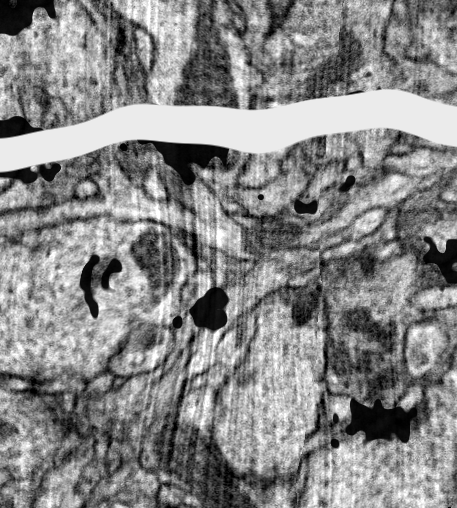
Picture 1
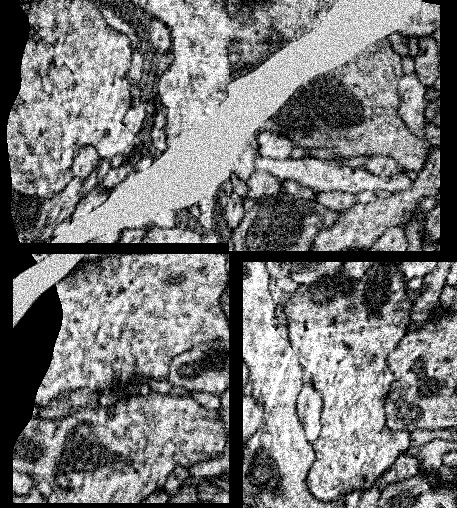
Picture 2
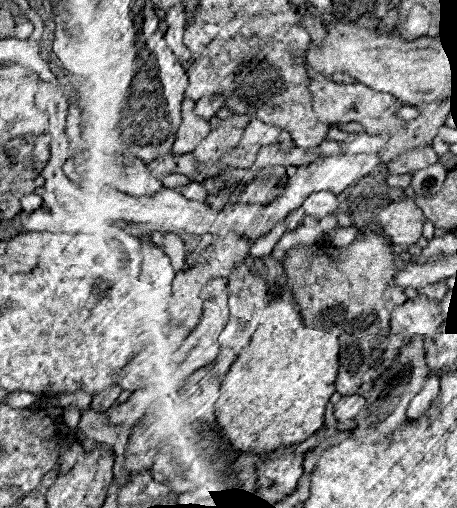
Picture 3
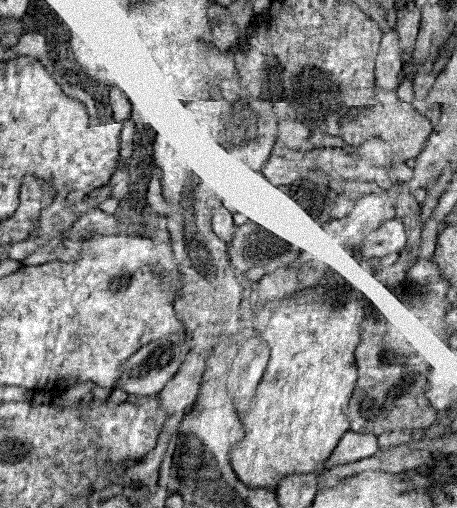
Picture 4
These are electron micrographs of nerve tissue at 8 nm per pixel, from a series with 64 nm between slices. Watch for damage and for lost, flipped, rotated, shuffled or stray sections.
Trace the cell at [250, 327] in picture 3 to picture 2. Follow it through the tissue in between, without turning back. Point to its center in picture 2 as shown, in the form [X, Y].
[309, 403]

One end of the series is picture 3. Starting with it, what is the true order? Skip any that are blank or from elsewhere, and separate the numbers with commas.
3, 1, 4, 2

